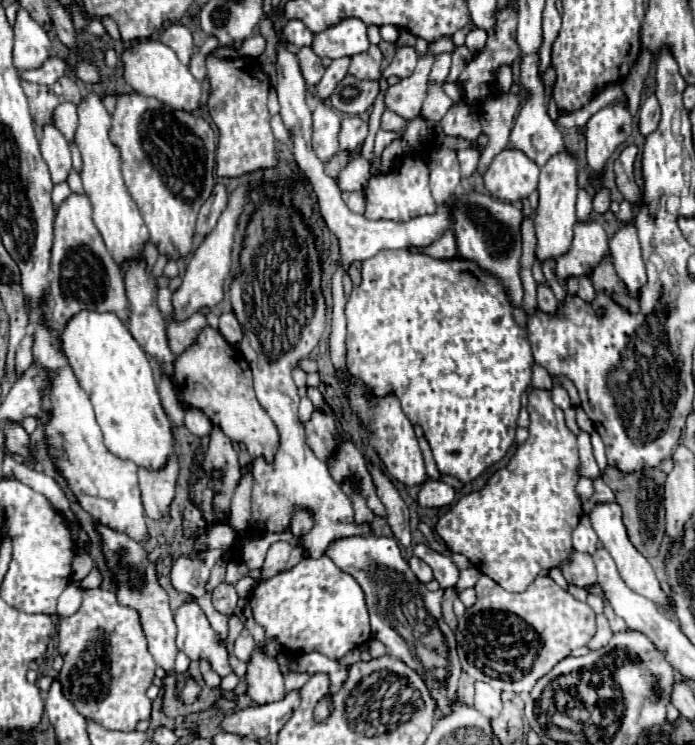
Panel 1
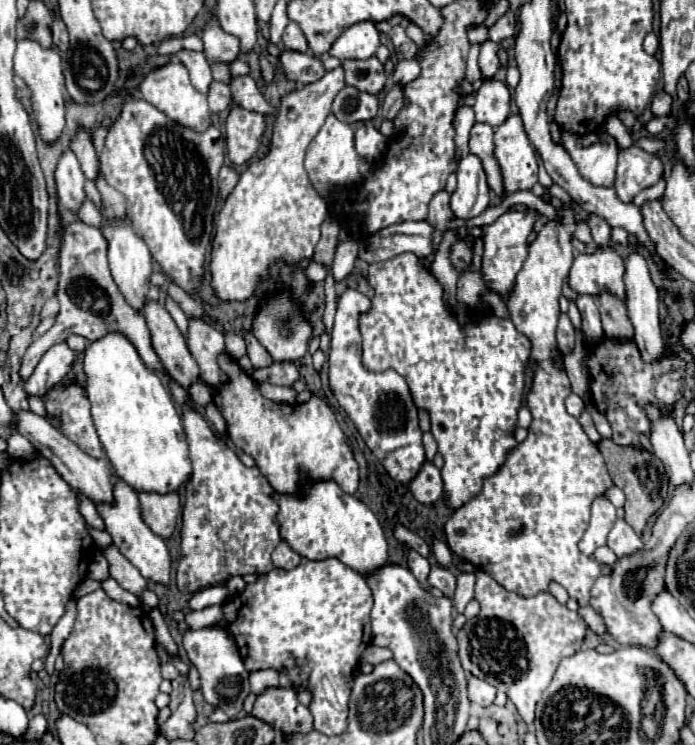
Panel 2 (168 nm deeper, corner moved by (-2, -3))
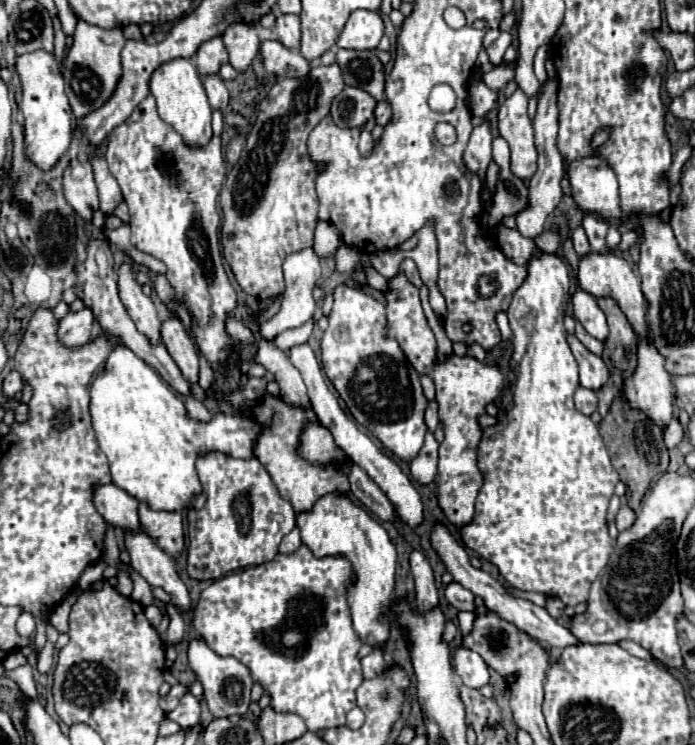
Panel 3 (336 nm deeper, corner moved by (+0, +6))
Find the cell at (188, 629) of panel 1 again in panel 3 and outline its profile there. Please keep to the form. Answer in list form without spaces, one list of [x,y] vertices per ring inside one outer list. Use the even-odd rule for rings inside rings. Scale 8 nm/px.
[[[190,640],[188,644],[188,660],[190,668],[198,676],[198,680],[204,686],[204,698],[208,702],[208,708],[214,716],[230,716],[230,714],[246,714],[250,704],[250,688],[252,688],[252,676],[250,670],[234,660],[234,656],[220,656],[216,654],[204,640]]]

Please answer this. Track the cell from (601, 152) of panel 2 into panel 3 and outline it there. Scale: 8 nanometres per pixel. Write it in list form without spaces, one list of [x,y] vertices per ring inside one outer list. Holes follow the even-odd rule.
[[[586,156],[568,166],[572,198],[584,212],[602,212],[606,218],[622,216],[618,180],[612,166],[600,156]]]

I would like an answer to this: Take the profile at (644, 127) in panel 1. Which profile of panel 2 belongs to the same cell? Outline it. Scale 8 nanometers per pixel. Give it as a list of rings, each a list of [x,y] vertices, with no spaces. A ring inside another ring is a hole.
[[[660,91],[660,93],[656,93],[654,95],[654,99],[652,99],[652,113],[656,115],[656,117],[662,117],[662,115],[668,115],[670,111],[672,111],[672,95],[670,93],[666,93],[666,91]]]

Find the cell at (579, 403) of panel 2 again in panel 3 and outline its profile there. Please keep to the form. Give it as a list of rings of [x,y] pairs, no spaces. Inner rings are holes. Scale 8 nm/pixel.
[[[578,386],[576,392],[574,392],[574,404],[576,404],[576,408],[578,408],[582,414],[590,416],[592,412],[598,410],[598,394],[596,394],[596,392],[590,392],[588,388]]]

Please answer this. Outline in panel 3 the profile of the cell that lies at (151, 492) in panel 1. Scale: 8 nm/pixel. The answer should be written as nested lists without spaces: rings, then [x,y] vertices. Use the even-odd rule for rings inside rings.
[[[146,502],[138,504],[138,516],[142,528],[156,540],[156,544],[176,558],[184,548],[184,530],[180,512],[152,510]]]

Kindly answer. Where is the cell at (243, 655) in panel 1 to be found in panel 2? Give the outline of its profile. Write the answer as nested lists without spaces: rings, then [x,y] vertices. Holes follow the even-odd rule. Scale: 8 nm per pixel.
[[[272,669],[250,673],[250,687],[254,695],[262,695],[268,687],[276,687],[276,685],[278,685],[278,673]]]

